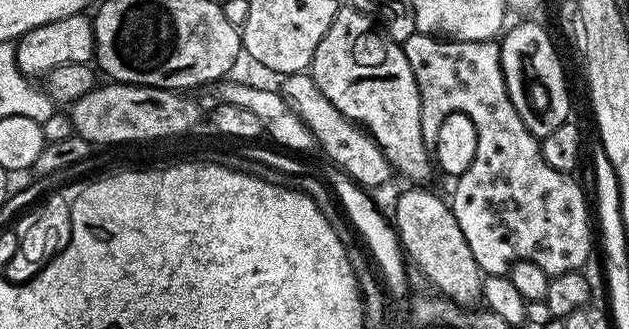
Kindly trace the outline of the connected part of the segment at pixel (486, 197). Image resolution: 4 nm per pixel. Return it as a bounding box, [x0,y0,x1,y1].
[401,33,591,276]

